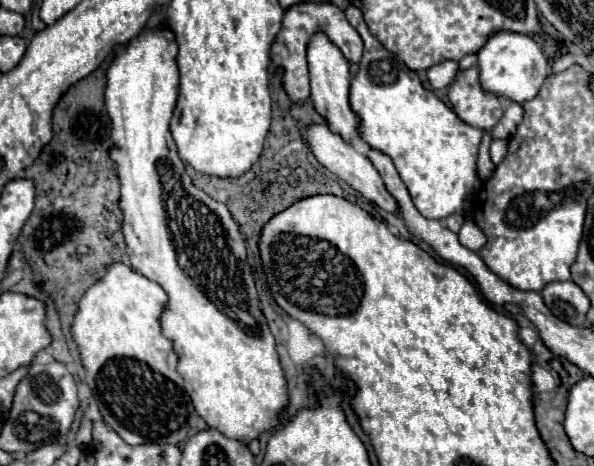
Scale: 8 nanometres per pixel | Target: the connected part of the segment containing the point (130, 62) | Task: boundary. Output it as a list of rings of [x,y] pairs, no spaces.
[[[144,30],[140,36],[136,36],[132,42],[128,42],[126,50],[118,52],[112,66],[106,72],[106,108],[108,114],[112,118],[112,140],[114,140],[114,148],[110,152],[110,158],[118,164],[118,178],[120,178],[120,192],[122,192],[122,200],[120,200],[120,208],[124,212],[124,236],[126,236],[126,252],[130,258],[130,264],[148,280],[160,284],[164,288],[164,292],[168,294],[168,308],[162,314],[162,332],[164,336],[168,336],[174,342],[174,350],[178,352],[178,372],[184,378],[184,388],[188,392],[188,396],[192,398],[192,404],[196,408],[196,412],[200,414],[200,418],[210,426],[220,430],[224,436],[240,440],[244,444],[250,444],[252,440],[260,438],[262,432],[274,428],[280,424],[280,416],[288,406],[288,382],[284,376],[284,370],[280,366],[278,360],[278,352],[276,352],[276,342],[274,336],[270,334],[270,328],[266,324],[264,314],[258,308],[258,296],[256,296],[256,286],[254,286],[254,276],[250,272],[250,266],[246,262],[246,248],[244,248],[244,240],[242,234],[238,230],[238,224],[234,224],[228,208],[220,202],[216,202],[214,198],[210,198],[206,192],[198,190],[190,176],[184,170],[184,162],[178,156],[176,144],[172,140],[172,134],[168,130],[168,122],[172,118],[174,112],[174,104],[176,104],[176,96],[178,96],[178,68],[176,68],[176,40],[174,34],[170,30]]]

